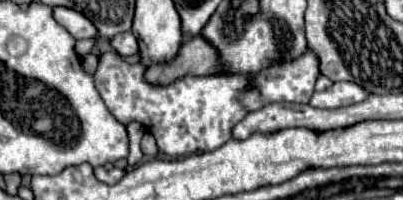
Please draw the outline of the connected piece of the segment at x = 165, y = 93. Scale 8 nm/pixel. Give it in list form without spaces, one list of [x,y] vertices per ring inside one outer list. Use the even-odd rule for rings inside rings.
[[[310,50],[294,62],[272,64],[256,76],[184,76],[166,88],[146,84],[144,70],[142,64],[126,64],[116,52],[108,52],[100,56],[94,82],[112,116],[122,124],[130,120],[142,122],[156,138],[158,148],[168,156],[188,156],[198,150],[210,152],[220,148],[232,138],[234,126],[250,110],[270,102],[306,104],[320,76],[318,58]],[[248,82],[254,82],[256,88],[248,90]]]

